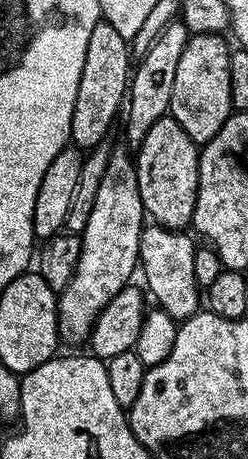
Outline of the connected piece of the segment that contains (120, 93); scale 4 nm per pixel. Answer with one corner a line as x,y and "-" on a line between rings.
100,21
93,25
89,36
89,49
85,49
85,69
81,69
81,85
77,101
73,101
73,121
70,142
79,149
90,149
108,138
115,117
120,116
129,90
133,70
133,52
128,40
113,29
113,25

